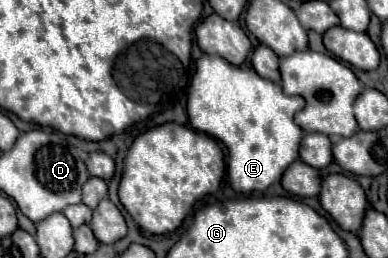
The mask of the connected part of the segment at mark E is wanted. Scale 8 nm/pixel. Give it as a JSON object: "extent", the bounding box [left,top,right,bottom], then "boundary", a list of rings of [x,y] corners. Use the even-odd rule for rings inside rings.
{"extent":[187,55,305,193],"boundary":[[[203,55],[197,61],[195,75],[191,79],[187,115],[193,129],[203,131],[225,143],[229,151],[227,173],[231,187],[237,193],[263,193],[273,181],[281,179],[283,171],[299,157],[299,143],[303,137],[301,127],[293,121],[295,113],[305,107],[305,99],[301,95],[285,95],[281,85],[259,77],[251,67],[237,67],[227,63],[219,55]]]}

